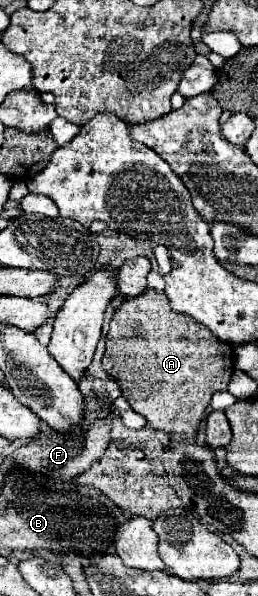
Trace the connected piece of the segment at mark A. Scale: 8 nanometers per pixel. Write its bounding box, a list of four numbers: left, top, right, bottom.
[103,289,235,435]

